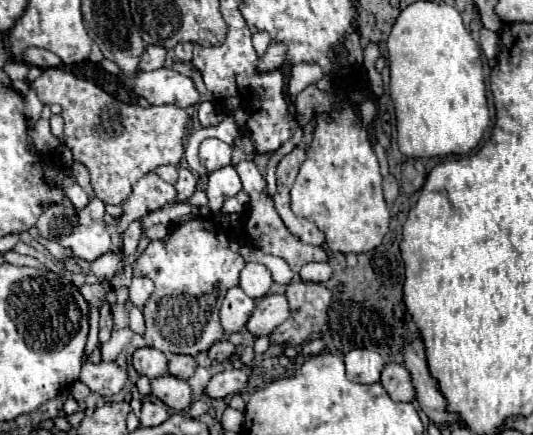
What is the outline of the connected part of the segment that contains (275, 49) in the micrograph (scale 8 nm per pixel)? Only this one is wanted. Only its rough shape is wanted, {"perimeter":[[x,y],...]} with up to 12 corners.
{"perimeter":[[272,41],[260,61],[270,71],[286,63],[286,43]]}

